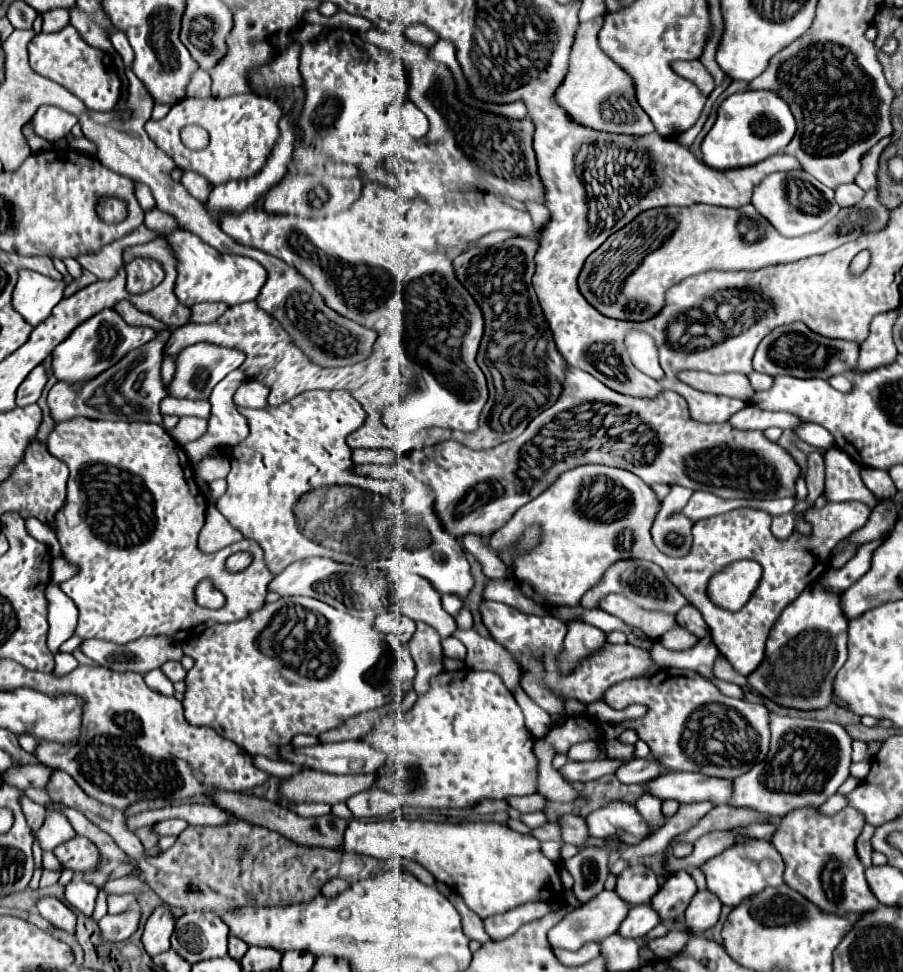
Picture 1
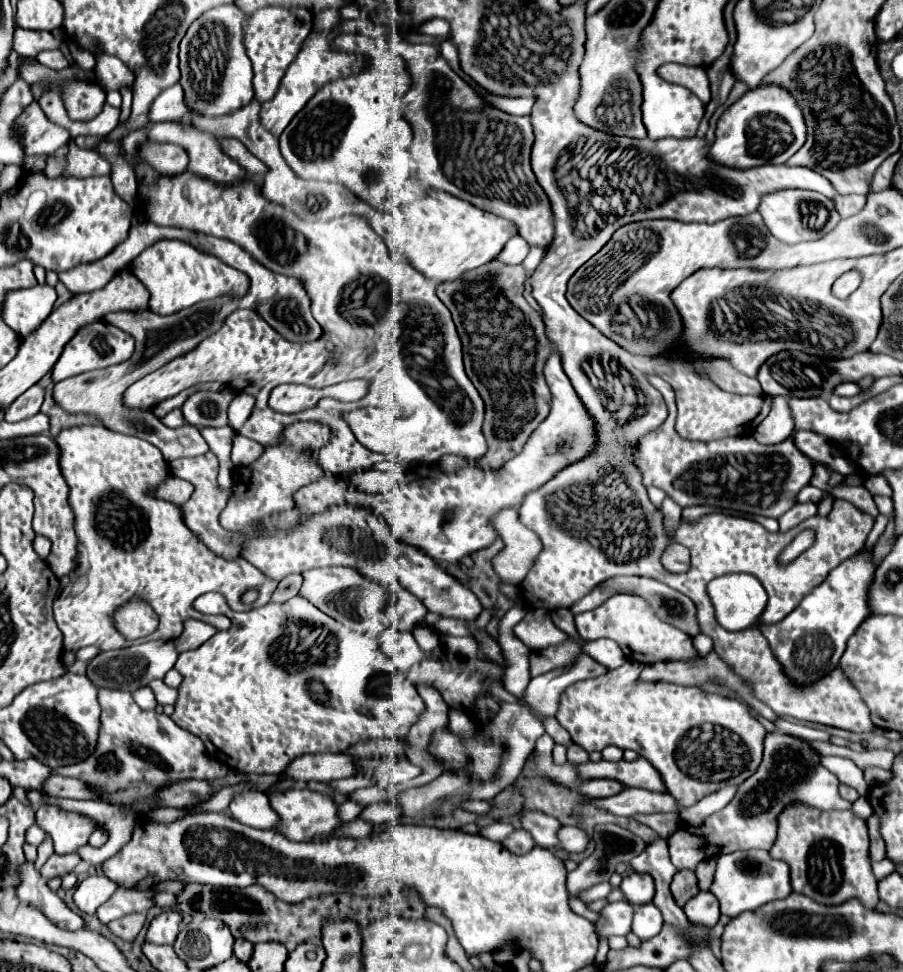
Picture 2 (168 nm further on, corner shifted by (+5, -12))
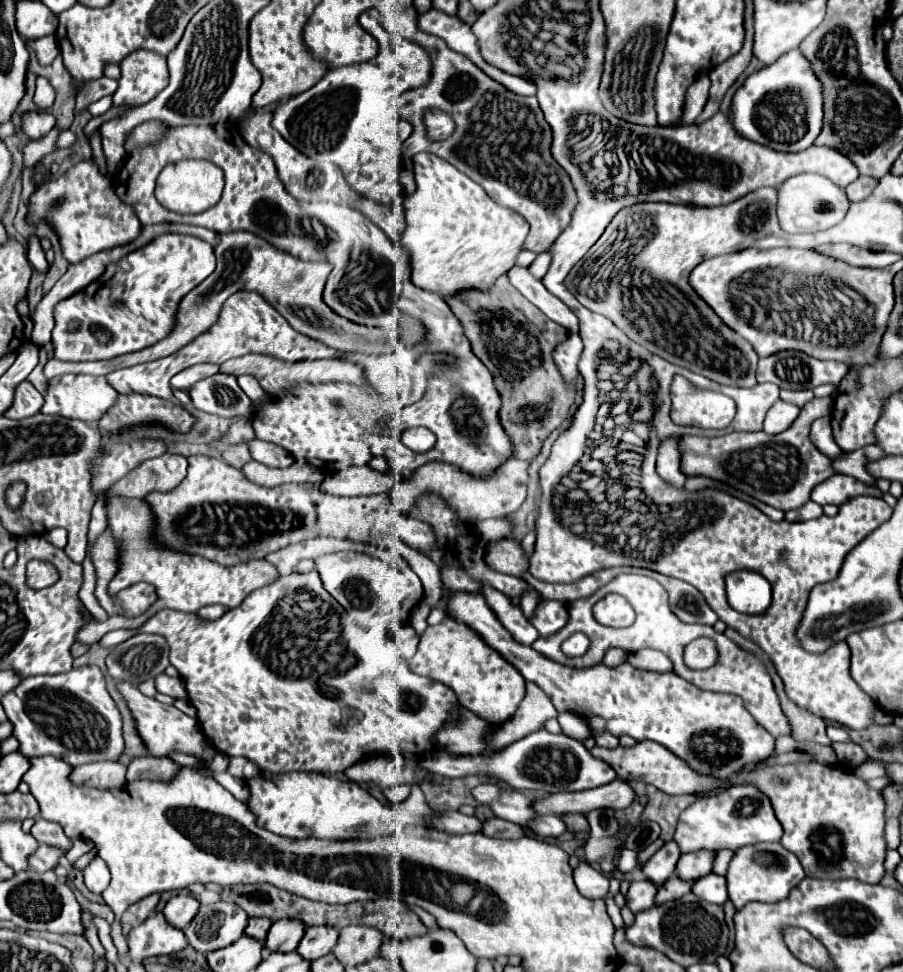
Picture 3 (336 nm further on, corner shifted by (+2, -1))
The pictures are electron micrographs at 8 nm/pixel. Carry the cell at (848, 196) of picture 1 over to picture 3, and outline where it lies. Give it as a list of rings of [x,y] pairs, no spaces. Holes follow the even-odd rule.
[[[859,176],[853,184],[849,184],[849,186],[845,188],[845,192],[847,192],[847,196],[849,196],[851,202],[861,202],[861,200],[865,200],[865,198],[875,190],[877,182],[879,182],[879,180],[873,180],[873,178],[869,178],[869,176]]]

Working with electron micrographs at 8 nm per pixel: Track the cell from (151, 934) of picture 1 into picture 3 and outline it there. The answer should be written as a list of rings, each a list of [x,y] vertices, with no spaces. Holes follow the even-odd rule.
[[[179,894],[167,902],[163,914],[167,922],[171,922],[171,926],[185,928],[195,918],[199,906],[201,906],[199,900],[195,900],[191,894]]]

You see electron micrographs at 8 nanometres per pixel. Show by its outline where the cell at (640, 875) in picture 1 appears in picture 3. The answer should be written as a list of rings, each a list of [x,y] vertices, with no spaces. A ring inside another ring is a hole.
[[[665,842],[663,848],[659,848],[651,860],[643,866],[643,874],[655,882],[655,884],[663,884],[663,880],[667,880],[673,872],[675,872],[675,864],[681,858],[681,850],[675,842]]]

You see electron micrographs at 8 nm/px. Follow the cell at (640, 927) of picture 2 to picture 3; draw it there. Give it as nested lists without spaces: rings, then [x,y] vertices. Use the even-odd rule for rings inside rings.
[[[671,876],[669,880],[665,880],[661,886],[659,886],[659,892],[657,892],[657,898],[655,902],[667,902],[667,900],[675,900],[687,892],[691,892],[691,886],[693,882],[687,882],[687,880],[681,880],[679,876]]]

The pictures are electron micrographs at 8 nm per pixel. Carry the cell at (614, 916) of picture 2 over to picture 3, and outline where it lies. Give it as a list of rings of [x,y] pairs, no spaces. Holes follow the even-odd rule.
[[[635,880],[631,882],[631,888],[625,896],[627,906],[631,908],[631,912],[647,910],[655,904],[655,894],[657,894],[657,884],[653,884],[651,880]]]

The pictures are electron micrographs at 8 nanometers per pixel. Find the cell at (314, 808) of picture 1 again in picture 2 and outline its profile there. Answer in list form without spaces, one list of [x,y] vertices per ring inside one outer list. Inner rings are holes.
[[[248,791],[248,793],[240,793],[232,799],[230,807],[228,807],[230,815],[254,829],[270,829],[270,831],[278,831],[278,813],[270,807],[268,795],[260,793],[260,791]]]

